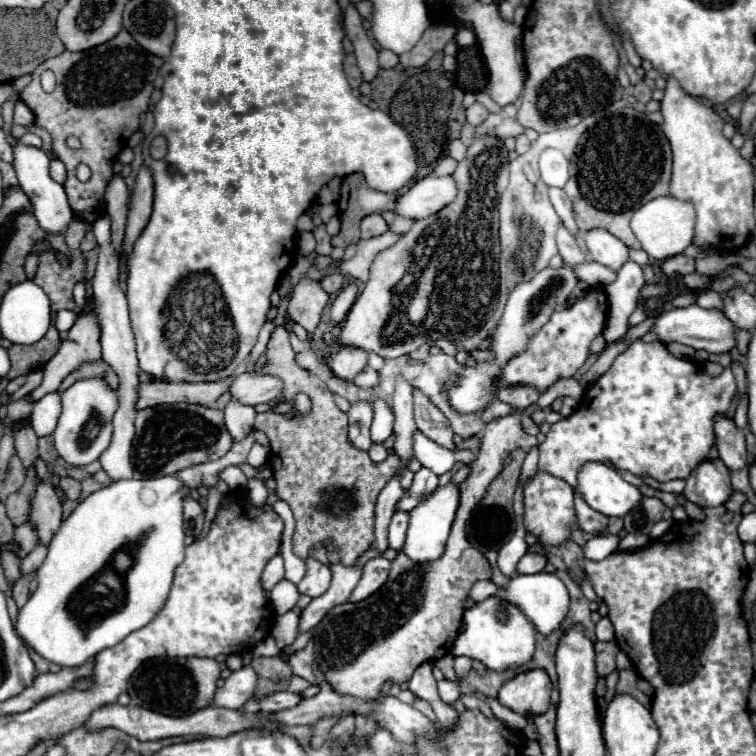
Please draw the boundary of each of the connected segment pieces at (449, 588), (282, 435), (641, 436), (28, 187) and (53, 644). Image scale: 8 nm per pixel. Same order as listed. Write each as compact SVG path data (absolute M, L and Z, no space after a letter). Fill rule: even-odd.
M521 385L499 389L499 399L511 403L519 411L487 423L481 435L479 457L469 465L471 475L459 485L461 501L443 557L417 565L415 561L407 559L403 551L397 551L397 557L391 561L389 579L377 593L359 603L343 603L333 607L317 625L315 657L337 693L371 701L379 697L385 681L401 685L411 679L413 671L421 663L431 659L437 661L451 653L465 611L463 601L467 599L475 581L491 579L491 565L485 555L467 541L465 523L473 507L477 507L487 493L491 481L499 477L507 455L513 449L521 448L529 452L530 448L538 446L535 437L521 429L521 415L539 399L539 395L541 393L537 389Z
M279 325L271 335L267 345L267 363L263 373L277 375L283 379L283 395L289 403L297 393L307 393L313 401L311 413L303 419L283 419L277 413L257 413L255 429L269 437L271 445L271 471L277 479L277 495L287 501L297 527L293 533L293 553L307 559L311 549L327 539L337 543L341 553L341 563L353 565L375 541L375 501L387 481L397 473L401 459L391 453L385 461L373 463L367 451L359 451L347 439L347 413L343 413L335 401L329 387L313 373L305 371L295 363L295 353L289 343L289 329Z
M637 339L627 351L623 351L609 371L587 387L575 413L549 427L547 439L539 445L539 469L551 473L569 485L575 485L577 471L587 461L613 463L617 469L631 471L633 475L649 475L659 483L671 479L687 479L687 475L707 459L713 447L715 431L713 417L725 413L737 391L731 369L725 369L719 377L709 377L697 363L671 355L663 343L645 343Z
M19 139L13 145L13 169L17 173L21 189L27 193L27 197L31 199L31 203L35 207L35 217L37 217L39 225L49 233L63 233L73 219L73 211L67 203L67 195L65 195L63 185L55 183L49 175L49 163L51 163L51 159L43 149L23 145Z
M175 475L165 477L153 477L153 479L121 479L113 481L111 485L91 493L87 499L83 499L77 509L61 523L59 531L49 543L49 551L41 567L37 569L37 591L29 597L29 601L19 609L17 621L15 621L15 633L25 641L27 647L37 651L43 659L57 663L59 667L79 667L87 659L93 659L99 651L113 647L115 643L123 641L129 633L145 627L155 613L165 605L165 599L169 595L169 587L173 581L175 567L183 561L185 555L185 533L183 533L183 497L189 493L189 487L185 487ZM121 547L133 549L133 563L123 575L123 587L125 587L125 599L123 605L115 611L107 611L105 619L97 621L99 615L91 615L91 611L77 611L69 609L71 595L85 585L95 575L103 573L105 567L113 561L115 553Z

